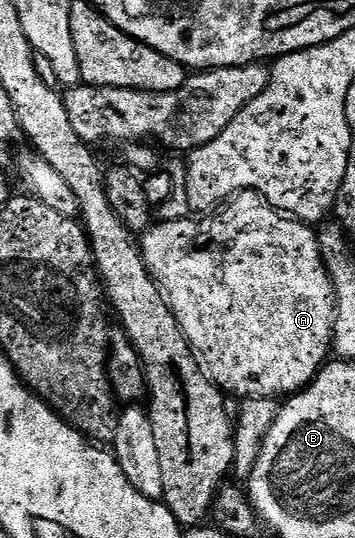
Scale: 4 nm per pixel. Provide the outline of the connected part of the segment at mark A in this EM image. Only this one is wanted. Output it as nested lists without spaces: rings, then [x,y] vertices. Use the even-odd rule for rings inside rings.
[[[253,192],[238,194],[221,211],[203,216],[201,219],[203,221],[166,221],[163,225],[151,224],[140,237],[142,258],[146,260],[146,266],[150,268],[150,273],[162,290],[166,304],[174,312],[174,318],[178,320],[178,326],[182,328],[186,342],[194,350],[199,365],[206,370],[207,377],[222,390],[223,394],[235,393],[234,397],[238,399],[289,398],[305,389],[317,377],[319,369],[327,364],[334,343],[334,322],[338,312],[338,302],[334,300],[334,285],[330,282],[330,273],[322,259],[317,232],[306,222],[283,215]]]

